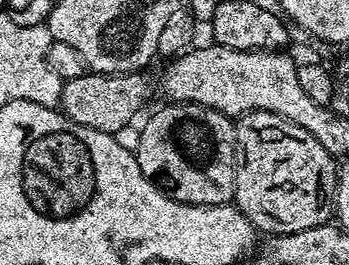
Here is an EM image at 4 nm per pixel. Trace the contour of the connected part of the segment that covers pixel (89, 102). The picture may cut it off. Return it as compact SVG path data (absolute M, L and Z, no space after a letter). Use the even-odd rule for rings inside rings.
M84 72L68 78L62 84L60 109L66 117L84 128L96 128L96 132L121 135L121 130L137 116L142 105L150 98L150 82L145 73L96 74Z

